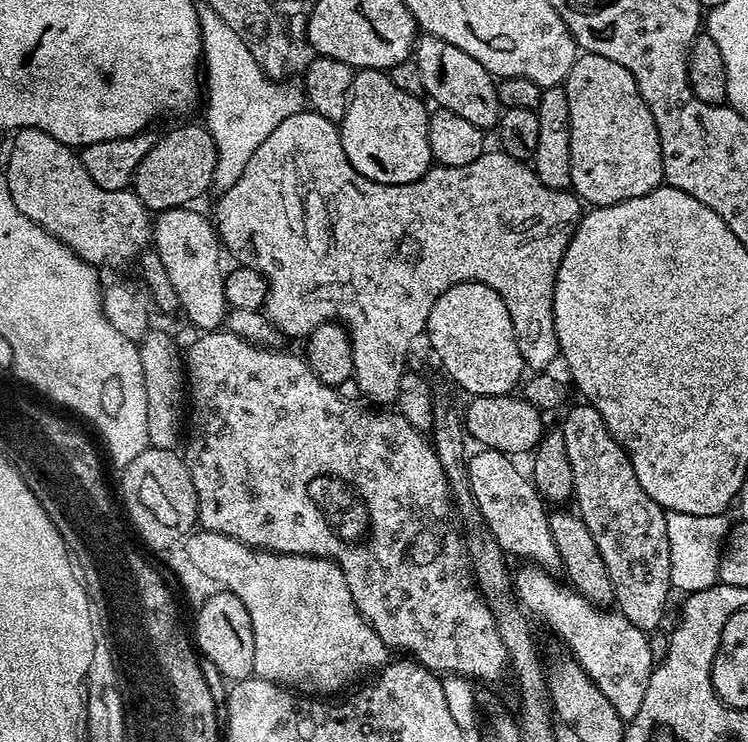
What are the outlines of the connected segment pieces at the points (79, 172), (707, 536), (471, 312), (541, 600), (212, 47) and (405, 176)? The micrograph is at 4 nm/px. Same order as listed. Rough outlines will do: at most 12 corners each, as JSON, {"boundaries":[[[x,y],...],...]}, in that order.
{"boundaries":[[[37,128],[13,136],[14,206],[93,266],[139,261],[150,212]],[[665,511],[680,594],[717,583],[729,517]],[[480,280],[455,284],[427,340],[469,397],[525,375],[510,310]],[[551,571],[515,596],[627,722],[654,667],[649,633]],[[196,4],[213,185],[306,100],[269,80],[246,42]],[[387,71],[353,75],[339,121],[358,174],[422,178],[434,161],[429,109]]]}

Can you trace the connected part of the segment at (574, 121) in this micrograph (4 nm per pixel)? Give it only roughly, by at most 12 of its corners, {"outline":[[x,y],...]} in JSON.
{"outline":[[577,55],[571,191],[585,205],[664,184],[654,114],[634,74]]}

